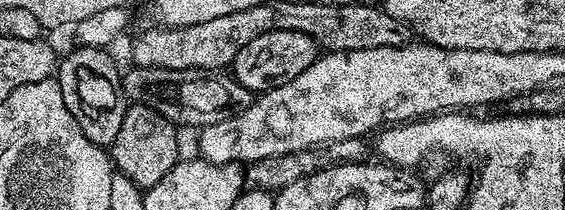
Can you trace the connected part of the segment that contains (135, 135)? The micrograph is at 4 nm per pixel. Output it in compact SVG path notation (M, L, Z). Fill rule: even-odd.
M131 103L124 114L124 122L120 122L120 134L116 134L114 143L109 145L111 161L119 173L126 175L141 190L156 186L168 170L177 164L180 159L178 153L178 132L179 129L168 118L164 118L156 110L152 110L143 104Z

